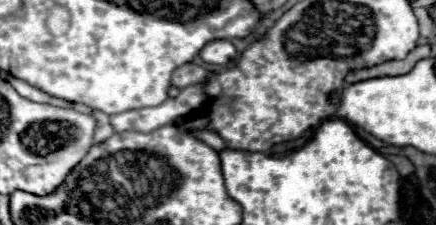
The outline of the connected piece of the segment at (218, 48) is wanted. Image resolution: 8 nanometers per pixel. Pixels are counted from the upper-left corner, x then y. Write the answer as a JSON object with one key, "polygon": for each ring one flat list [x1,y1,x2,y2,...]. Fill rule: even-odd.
{"polygon":[[213,40,213,42,205,44,205,48,199,52,199,56,205,64,227,66,229,62,233,62,237,58,237,52,229,40]]}

